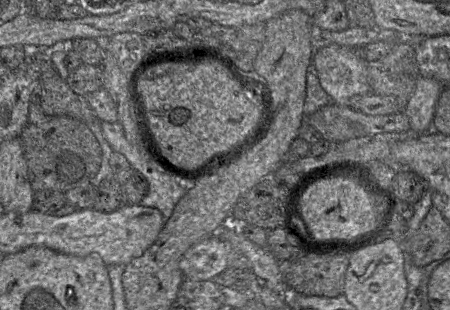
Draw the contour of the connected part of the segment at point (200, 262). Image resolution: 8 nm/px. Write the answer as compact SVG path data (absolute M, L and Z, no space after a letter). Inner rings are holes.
M217 235L192 245L184 253L179 263L184 279L212 280L229 267L232 250L231 245Z

